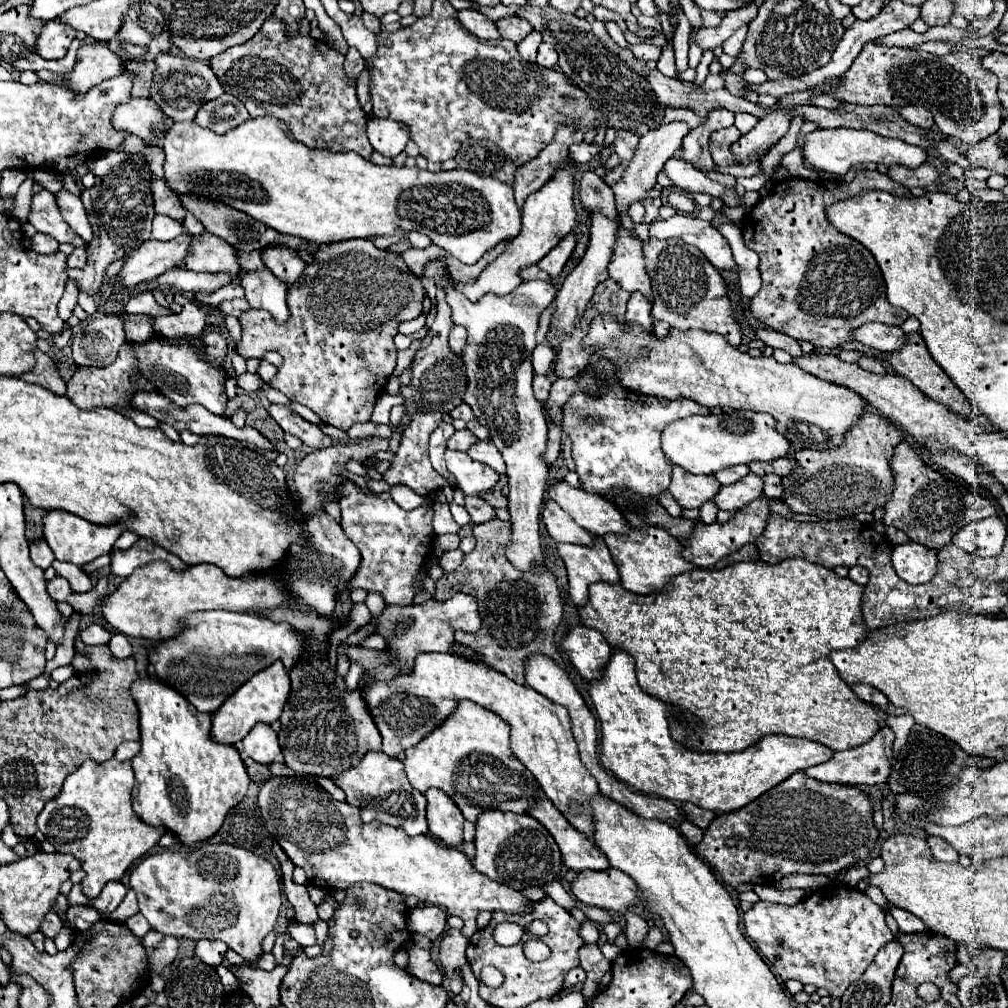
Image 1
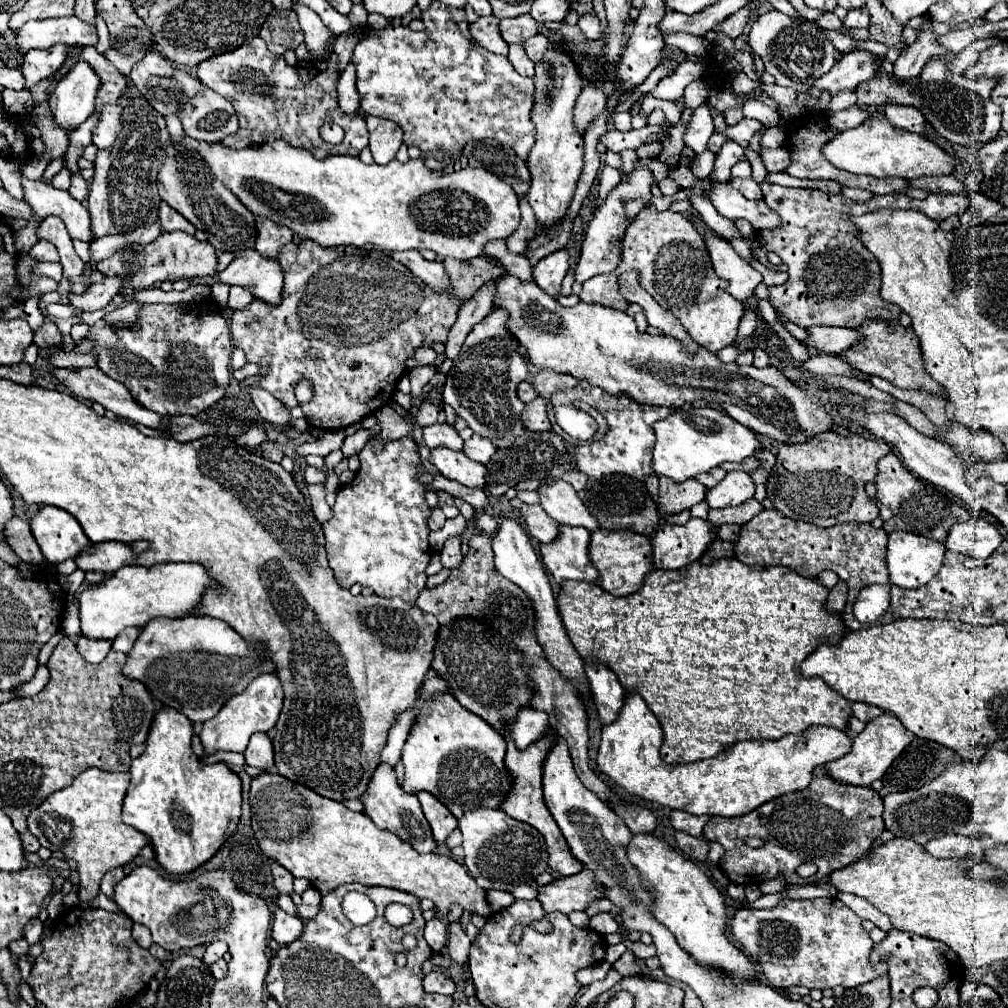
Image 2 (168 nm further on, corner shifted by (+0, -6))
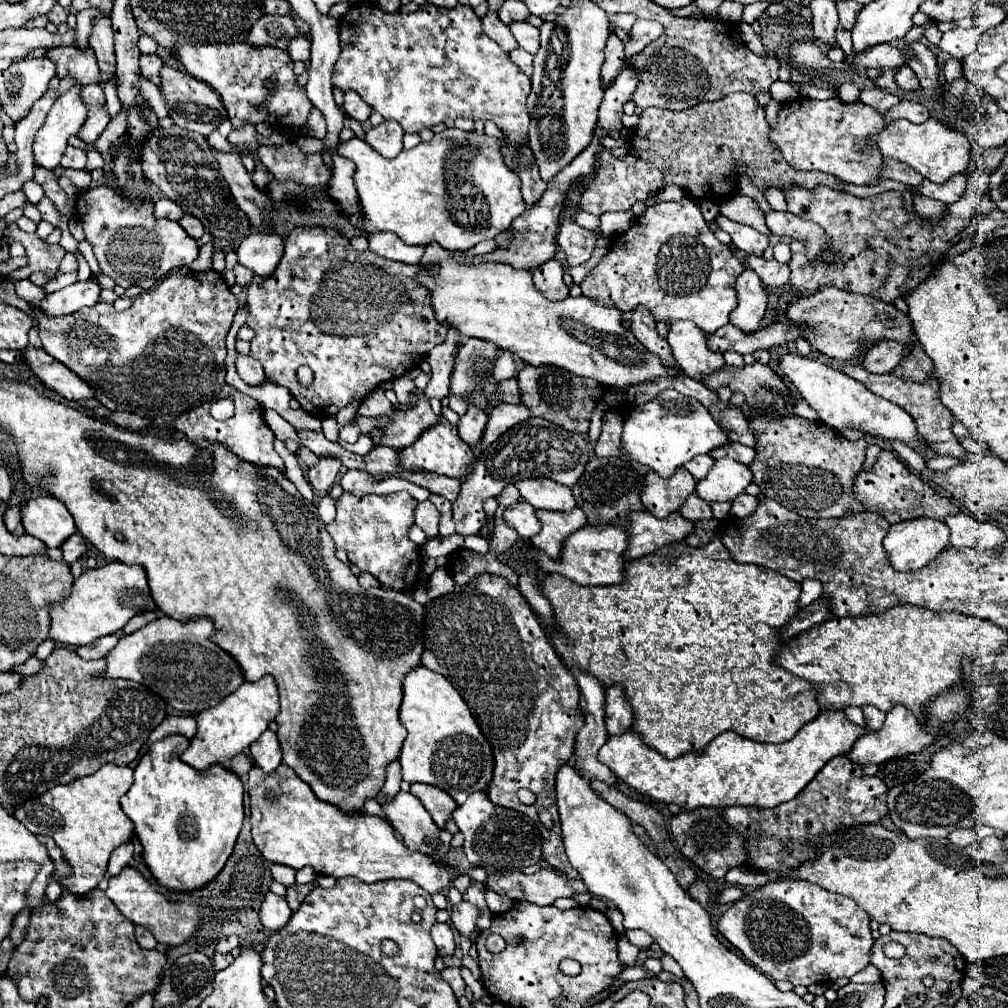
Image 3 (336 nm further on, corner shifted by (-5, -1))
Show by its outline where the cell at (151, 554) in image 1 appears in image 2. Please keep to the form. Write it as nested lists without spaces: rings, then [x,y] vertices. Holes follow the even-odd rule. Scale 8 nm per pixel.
[[[101,541],[93,543],[93,549],[87,549],[75,557],[75,563],[83,571],[103,571],[103,573],[115,573],[123,565],[131,565],[141,551],[147,549],[147,543],[135,543],[135,545],[121,545],[113,541]]]

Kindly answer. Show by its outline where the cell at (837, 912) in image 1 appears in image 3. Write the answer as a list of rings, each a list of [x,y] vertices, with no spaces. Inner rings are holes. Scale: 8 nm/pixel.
[[[780,878],[734,902],[718,920],[718,930],[732,946],[736,946],[744,954],[748,962],[752,962],[772,980],[790,980],[794,986],[810,986],[828,984],[842,976],[850,978],[870,964],[870,948],[874,940],[868,922],[870,916],[862,908],[858,908],[854,900],[848,900],[842,894],[828,892],[818,884]]]

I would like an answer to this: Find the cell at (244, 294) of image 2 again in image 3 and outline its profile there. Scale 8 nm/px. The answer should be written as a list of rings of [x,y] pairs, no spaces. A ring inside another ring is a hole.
[[[242,264],[234,266],[234,274],[236,274],[236,284],[240,284],[240,286],[248,286],[250,280],[252,280],[252,276],[254,276],[254,272],[250,272]]]

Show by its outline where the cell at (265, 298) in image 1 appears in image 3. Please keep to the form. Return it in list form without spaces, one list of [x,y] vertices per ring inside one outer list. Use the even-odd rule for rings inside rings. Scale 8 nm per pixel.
[[[254,232],[242,240],[236,250],[238,262],[250,268],[254,274],[268,278],[274,274],[282,260],[284,240],[274,232]]]

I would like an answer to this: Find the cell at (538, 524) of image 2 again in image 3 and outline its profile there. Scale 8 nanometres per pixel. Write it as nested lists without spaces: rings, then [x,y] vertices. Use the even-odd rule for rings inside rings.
[[[524,500],[508,508],[504,512],[504,520],[524,538],[532,538],[542,530],[542,524],[538,524],[538,518],[536,518],[536,508],[532,504],[526,504]]]

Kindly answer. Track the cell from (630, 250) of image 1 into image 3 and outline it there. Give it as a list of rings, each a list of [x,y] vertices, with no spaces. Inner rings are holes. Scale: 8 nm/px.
[[[670,320],[668,344],[672,348],[674,360],[684,370],[686,376],[700,380],[702,374],[710,374],[724,366],[724,358],[718,352],[706,348],[706,334],[702,334],[694,322]]]

